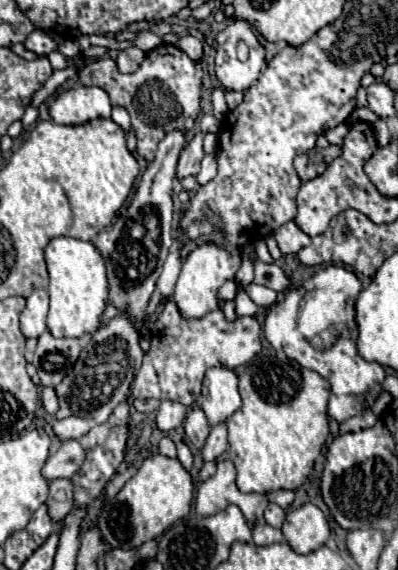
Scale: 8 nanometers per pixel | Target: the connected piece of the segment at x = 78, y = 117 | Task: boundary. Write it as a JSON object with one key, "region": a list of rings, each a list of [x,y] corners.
{"region":[[[75,86],[59,92],[47,106],[57,124],[85,124],[99,116],[111,116],[111,100],[103,88]]]}

